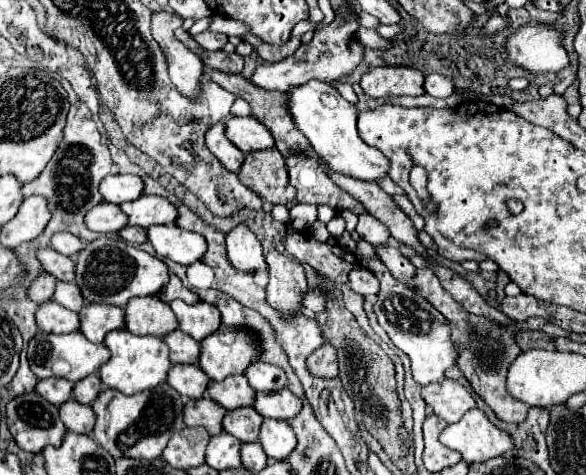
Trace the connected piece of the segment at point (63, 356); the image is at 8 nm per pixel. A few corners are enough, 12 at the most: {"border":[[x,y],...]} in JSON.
{"border":[[38,332],[28,344],[32,372],[78,382],[110,352],[80,332]]}

